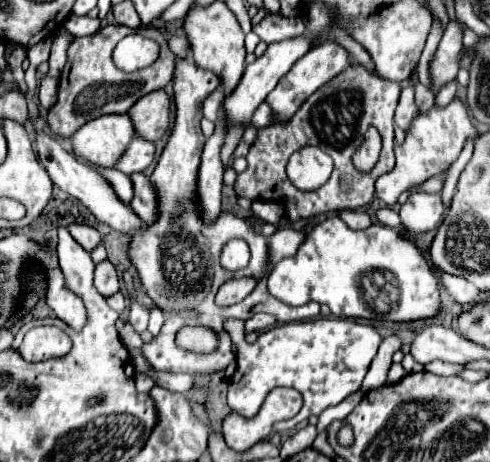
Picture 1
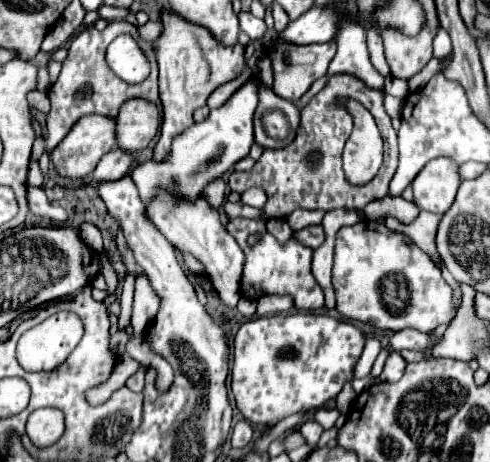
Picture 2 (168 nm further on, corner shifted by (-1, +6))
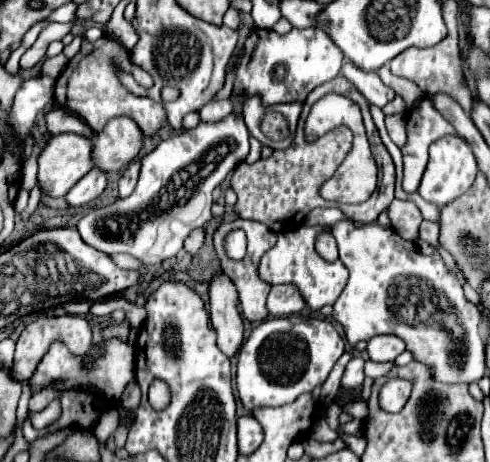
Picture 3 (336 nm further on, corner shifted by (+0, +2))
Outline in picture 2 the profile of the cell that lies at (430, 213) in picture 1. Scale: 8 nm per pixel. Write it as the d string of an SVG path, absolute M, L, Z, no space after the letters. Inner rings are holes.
M438 158L426 164L422 172L414 178L414 202L420 210L432 214L444 214L460 188L460 164L450 158Z

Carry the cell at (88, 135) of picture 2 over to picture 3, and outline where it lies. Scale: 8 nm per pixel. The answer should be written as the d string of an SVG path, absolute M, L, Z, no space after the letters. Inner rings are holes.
M63 132L49 140L45 152L39 156L39 184L45 194L57 198L65 196L77 180L81 180L93 168L93 140L83 134Z

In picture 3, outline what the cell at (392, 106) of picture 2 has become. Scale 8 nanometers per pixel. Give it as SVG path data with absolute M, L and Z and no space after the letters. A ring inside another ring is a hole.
M345 62L341 66L341 76L345 76L347 80L351 80L355 84L355 88L361 90L363 96L371 104L375 104L379 108L383 108L395 96L395 92L389 86L385 86L375 72L365 72L365 70L361 70L359 66L355 66L351 62Z

